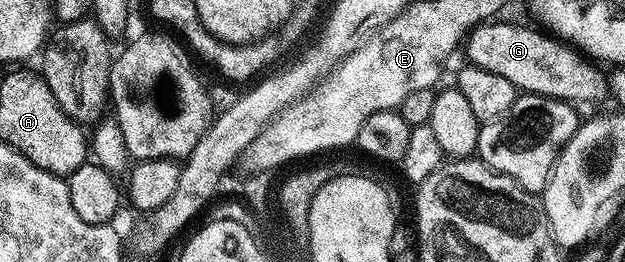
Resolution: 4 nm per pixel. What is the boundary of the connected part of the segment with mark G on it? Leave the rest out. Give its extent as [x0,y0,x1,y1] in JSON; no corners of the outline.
[467,21,609,105]

